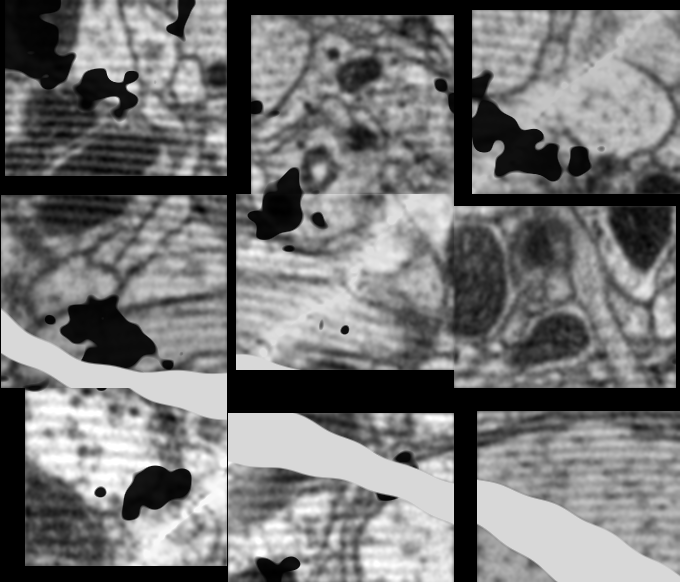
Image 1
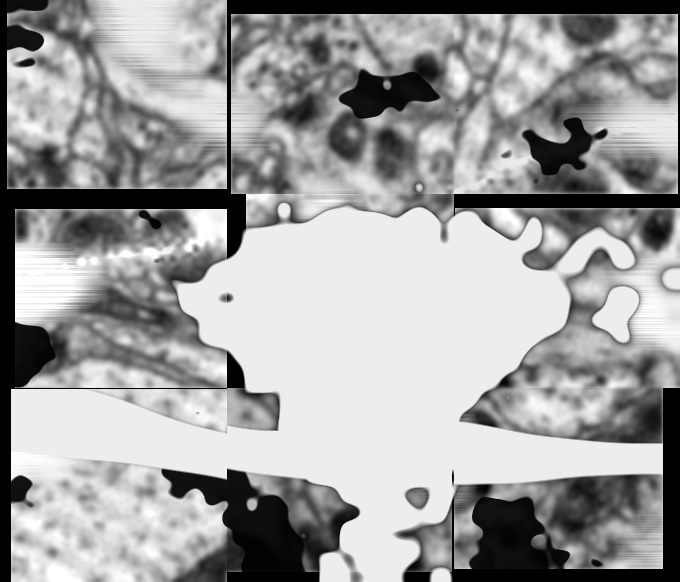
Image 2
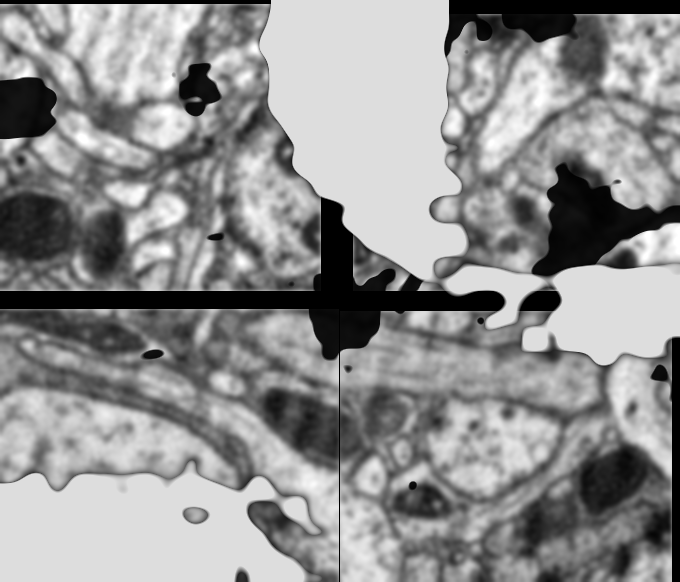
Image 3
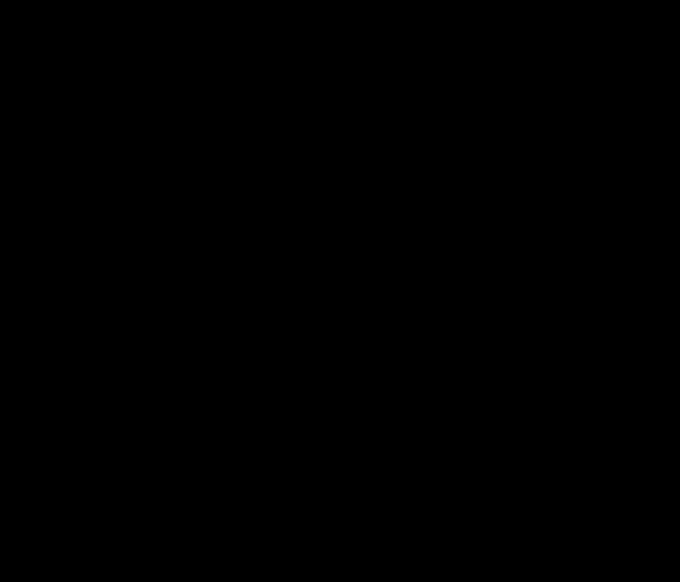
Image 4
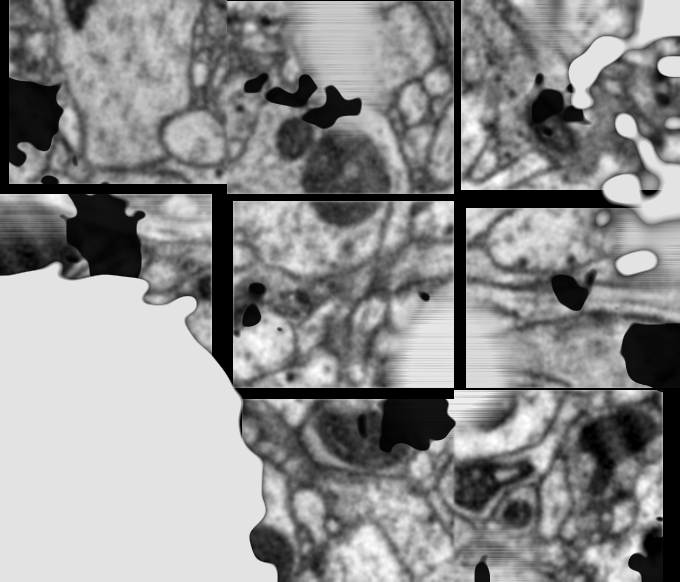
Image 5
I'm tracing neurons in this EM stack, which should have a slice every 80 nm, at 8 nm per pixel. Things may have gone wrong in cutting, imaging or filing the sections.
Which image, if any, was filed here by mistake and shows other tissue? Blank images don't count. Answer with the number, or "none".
none

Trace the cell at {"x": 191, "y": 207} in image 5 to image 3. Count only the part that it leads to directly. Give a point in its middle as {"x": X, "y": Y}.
{"x": 108, "y": 234}

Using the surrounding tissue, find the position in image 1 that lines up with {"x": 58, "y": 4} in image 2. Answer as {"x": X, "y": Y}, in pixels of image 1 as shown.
{"x": 608, "y": 32}

